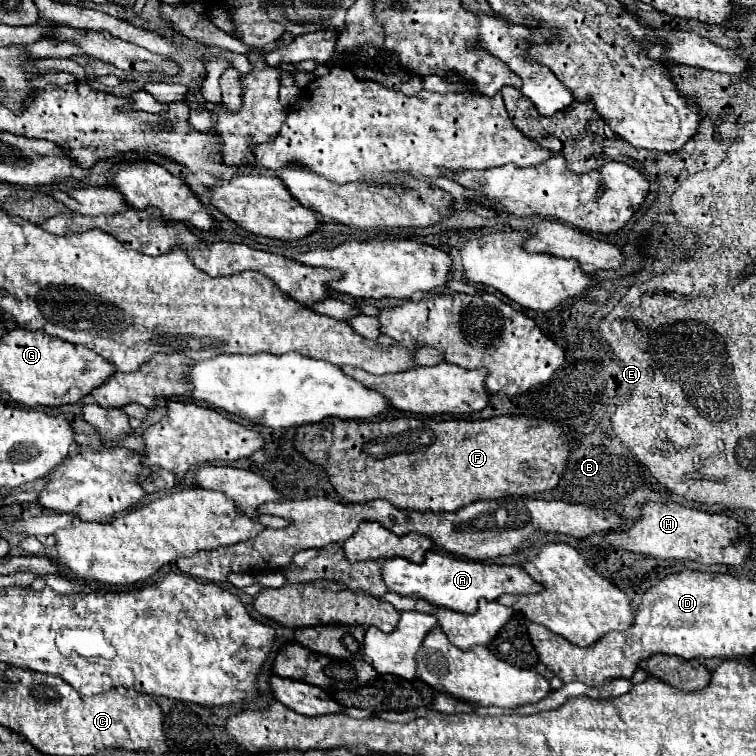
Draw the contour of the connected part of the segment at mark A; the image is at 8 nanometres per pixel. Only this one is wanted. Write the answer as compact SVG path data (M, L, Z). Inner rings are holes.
M426 552L426 560L422 564L412 564L406 558L386 558L382 562L382 578L388 590L400 596L416 596L432 606L444 606L456 612L474 614L478 608L478 600L496 600L502 594L532 594L540 592L540 584L534 582L524 570L516 566L498 566L486 562L474 562L464 558L454 558L452 554Z

